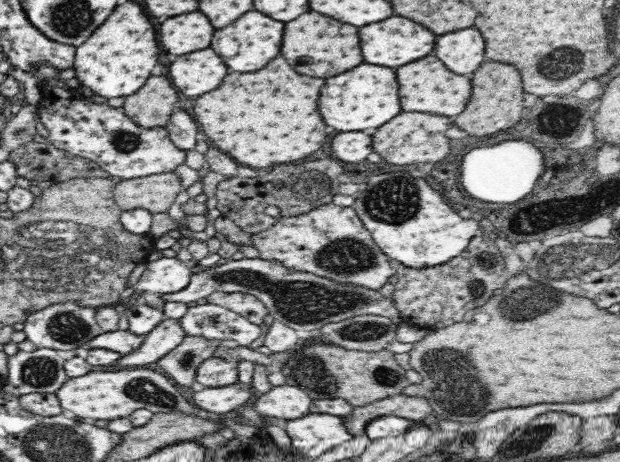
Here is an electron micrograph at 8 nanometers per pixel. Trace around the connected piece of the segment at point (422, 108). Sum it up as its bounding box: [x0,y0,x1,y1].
[395,56,471,116]

